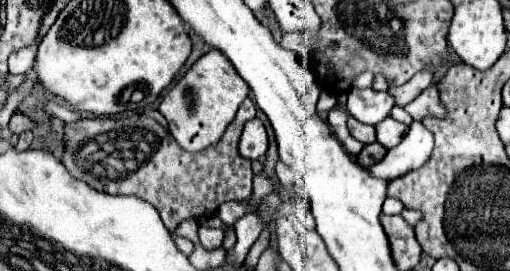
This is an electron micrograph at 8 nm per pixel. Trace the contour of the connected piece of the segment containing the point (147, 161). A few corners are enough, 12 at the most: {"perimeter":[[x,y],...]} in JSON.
{"perimeter":[[159,111],[65,127],[63,165],[111,195],[149,201],[165,227],[251,197],[237,143],[189,153]]}

